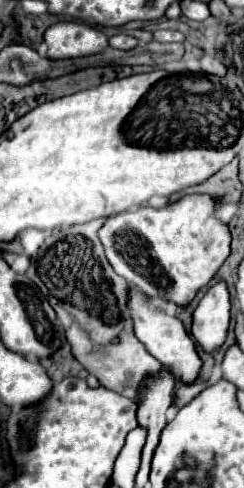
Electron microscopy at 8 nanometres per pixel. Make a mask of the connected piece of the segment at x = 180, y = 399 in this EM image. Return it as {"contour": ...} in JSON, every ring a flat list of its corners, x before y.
{"contour":[[209,380,205,383,194,383,190,386,178,387,176,385,172,406,174,406,177,409,182,408,182,406,188,404,200,392,202,392,206,387,208,387,211,384,212,382]]}

